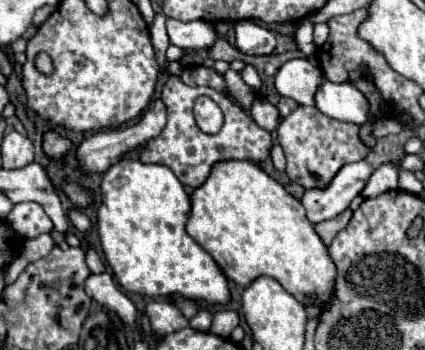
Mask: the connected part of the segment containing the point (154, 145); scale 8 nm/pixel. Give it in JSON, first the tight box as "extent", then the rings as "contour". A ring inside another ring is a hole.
{"extent":[140,75,272,191],"contour":[[[170,75],[170,79],[166,81],[166,85],[162,89],[162,101],[168,107],[168,123],[158,137],[146,141],[146,145],[140,153],[140,161],[142,163],[160,163],[160,165],[170,167],[176,173],[176,177],[180,179],[180,183],[190,187],[188,191],[198,189],[208,179],[214,163],[228,161],[228,159],[244,159],[244,161],[258,165],[270,157],[270,149],[272,149],[270,131],[260,129],[254,123],[254,119],[244,111],[244,107],[240,103],[236,103],[228,93],[216,91],[212,87],[188,87],[182,83],[180,77]],[[200,95],[214,97],[214,101],[220,105],[220,109],[224,113],[224,125],[216,135],[208,135],[208,133],[200,131],[194,121],[192,105],[196,101],[196,97],[200,97]]]}

